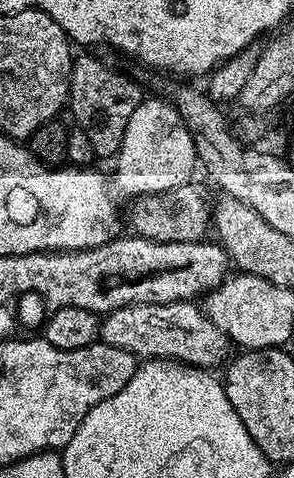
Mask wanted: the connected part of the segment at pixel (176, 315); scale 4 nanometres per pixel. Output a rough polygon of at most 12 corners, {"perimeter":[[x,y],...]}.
{"perimeter":[[190,300],[111,310],[100,338],[142,360],[221,367],[230,339]]}

